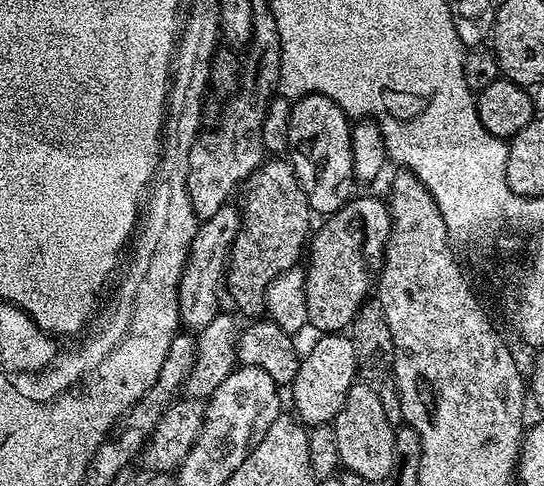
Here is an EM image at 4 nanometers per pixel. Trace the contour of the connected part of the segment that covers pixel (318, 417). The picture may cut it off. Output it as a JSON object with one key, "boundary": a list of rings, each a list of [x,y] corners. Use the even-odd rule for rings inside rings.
{"boundary":[[[326,333],[316,339],[317,346],[300,358],[298,373],[291,384],[296,416],[309,427],[330,424],[343,407],[349,388],[358,380],[355,347],[348,336]]]}

